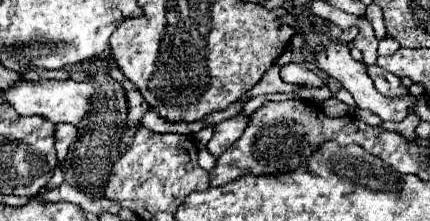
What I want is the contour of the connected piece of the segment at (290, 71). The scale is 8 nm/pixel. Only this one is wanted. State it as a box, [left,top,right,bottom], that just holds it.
[280,64,324,86]

